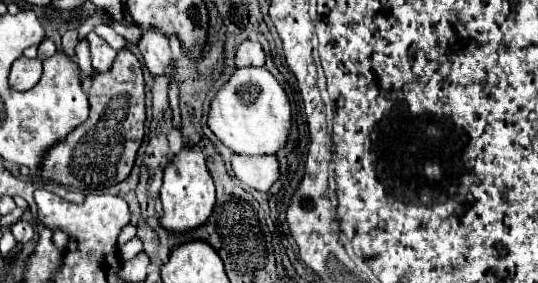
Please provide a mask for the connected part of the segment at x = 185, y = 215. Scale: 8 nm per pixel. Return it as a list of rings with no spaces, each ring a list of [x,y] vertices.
[[[185,146],[177,156],[173,156],[173,162],[165,166],[159,198],[165,212],[159,222],[169,232],[185,234],[189,230],[203,226],[203,222],[207,222],[207,218],[215,208],[215,186],[213,186],[211,174],[207,172],[205,158],[197,146]]]

